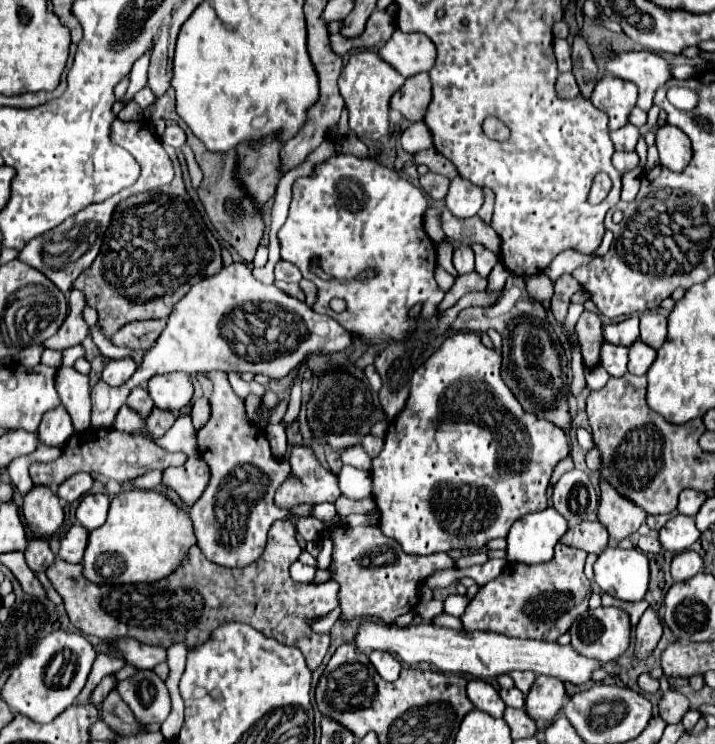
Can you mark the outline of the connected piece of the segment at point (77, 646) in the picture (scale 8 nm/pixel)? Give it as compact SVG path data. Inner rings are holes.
M61 630L51 632L11 672L9 680L1 690L1 698L9 704L13 712L29 716L35 722L51 722L79 696L91 672L93 660L95 648L83 634Z

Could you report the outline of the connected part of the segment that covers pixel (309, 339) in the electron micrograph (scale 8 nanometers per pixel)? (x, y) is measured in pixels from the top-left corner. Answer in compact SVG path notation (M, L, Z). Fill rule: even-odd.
M231 264L221 268L219 274L211 278L203 278L199 284L191 286L191 290L173 306L167 328L155 342L151 350L145 352L141 366L135 370L135 374L123 384L123 386L109 386L103 380L99 380L91 390L91 402L93 402L93 416L91 424L93 428L111 428L119 408L125 404L129 392L149 382L155 374L167 374L167 372L187 372L187 374L201 374L211 370L221 372L251 372L251 374L265 374L267 378L285 378L297 364L305 360L307 354L331 354L339 352L343 348L349 348L353 344L353 334L345 330L337 320L331 316L323 316L313 312L305 302L291 298L289 294L281 292L277 286L265 286L251 274L251 268L247 264Z

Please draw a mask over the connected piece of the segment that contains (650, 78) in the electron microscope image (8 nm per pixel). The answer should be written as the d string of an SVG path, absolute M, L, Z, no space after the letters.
M629 50L615 54L607 60L605 68L609 74L617 78L637 84L639 88L637 106L645 112L649 112L649 108L653 106L655 90L671 78L669 64L651 50L641 50L641 52Z

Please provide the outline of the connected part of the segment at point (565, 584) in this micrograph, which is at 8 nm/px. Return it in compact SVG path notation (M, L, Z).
M557 544L555 556L541 564L509 562L503 572L481 586L477 596L467 604L461 622L465 630L487 630L511 638L557 640L565 634L571 622L587 610L591 584L583 574L587 552Z

